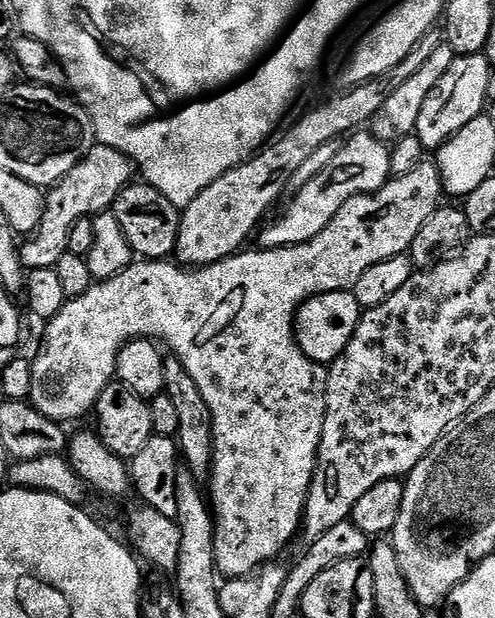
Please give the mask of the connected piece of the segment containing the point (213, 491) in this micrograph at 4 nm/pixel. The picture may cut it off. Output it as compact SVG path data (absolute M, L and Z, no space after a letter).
M426 162L411 174L398 176L392 182L385 185L380 192L372 196L356 196L343 206L341 213L331 221L327 230L319 234L306 244L296 244L291 248L268 248L247 252L241 250L236 255L229 256L217 264L203 268L186 270L169 260L142 260L138 259L130 268L123 270L110 280L94 282L83 294L75 300L66 300L63 310L55 314L44 325L45 337L41 340L41 349L37 352L37 360L32 361L33 378L31 394L28 403L32 404L43 418L54 420L56 424L68 425L68 420L77 420L94 411L99 402L99 394L109 384L114 383L117 374L117 359L125 345L131 340L147 339L160 342L166 349L173 348L172 355L183 362L187 374L195 386L199 386L199 394L207 406L211 406L211 422L213 423L213 441L215 442L215 454L213 455L213 471L207 484L207 496L211 501L211 511L217 525L215 530L215 558L217 559L217 571L225 578L248 578L258 570L264 568L270 562L278 559L280 552L299 536L302 531L302 520L305 516L305 503L309 498L309 491L313 486L313 475L317 473L317 455L320 452L321 439L323 438L323 422L327 414L327 394L329 393L329 374L324 364L317 364L308 360L303 350L297 344L297 311L315 296L321 296L324 292L343 292L352 289L371 270L373 266L379 266L381 262L387 262L396 256L404 256L413 247L413 243L419 238L421 231L439 208L443 201L443 183L441 173L432 163Z

